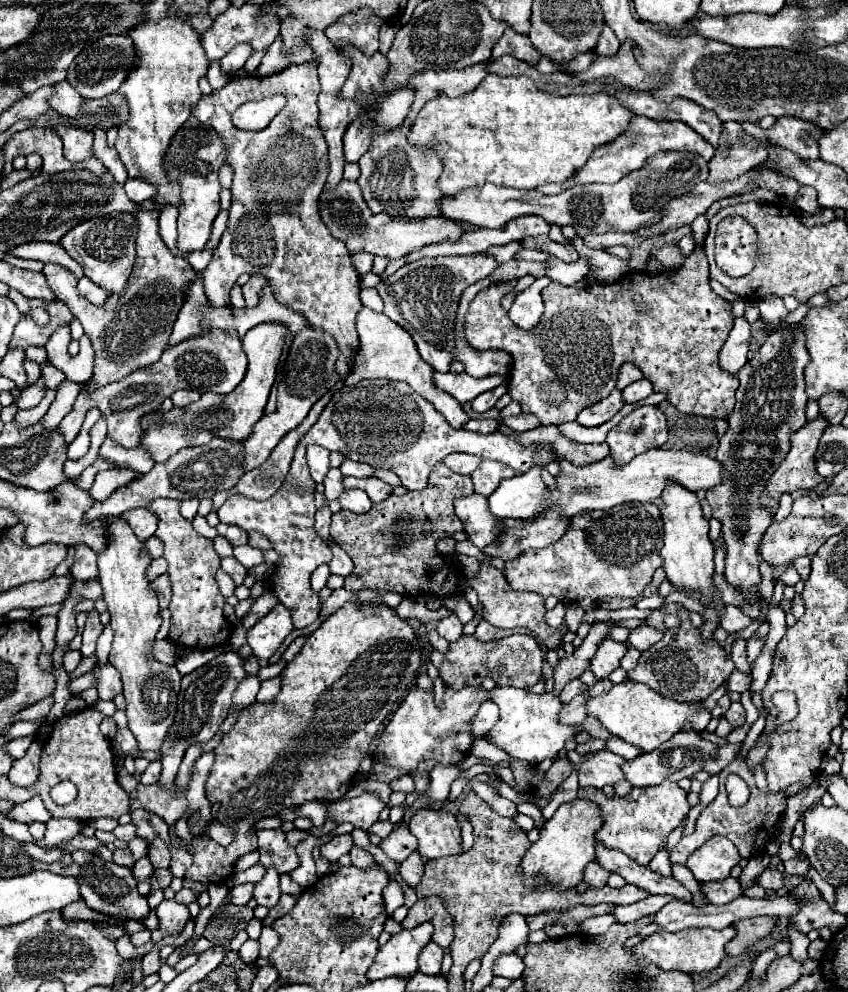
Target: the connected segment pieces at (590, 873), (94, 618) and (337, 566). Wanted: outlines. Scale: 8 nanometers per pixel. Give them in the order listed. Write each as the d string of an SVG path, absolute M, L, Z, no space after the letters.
M590 862L584 870L584 882L588 884L588 888L604 888L608 876L610 872L606 872L604 868L598 868L598 864L594 862Z
M94 608L88 610L88 612L86 612L86 628L84 628L84 632L82 632L82 648L80 648L82 656L94 654L94 650L96 650L96 640L98 640L98 636L102 634L102 630L104 630L104 626L102 626L102 622L100 622L98 612L96 612Z
M330 544L334 556L332 556L332 562L330 562L330 572L332 574L338 574L338 576L348 576L352 574L354 570L354 562L352 558L338 546L338 544Z

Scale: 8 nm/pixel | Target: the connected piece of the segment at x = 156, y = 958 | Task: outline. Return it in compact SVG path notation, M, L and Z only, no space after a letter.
M152 950L150 954L146 954L142 958L142 962L144 962L144 976L156 974L160 970L160 954L158 954L158 950Z

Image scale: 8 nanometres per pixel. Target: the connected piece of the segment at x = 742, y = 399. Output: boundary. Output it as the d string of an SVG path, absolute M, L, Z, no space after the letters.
M766 296L758 304L760 316L780 328L774 330L764 346L738 370L740 386L736 390L736 404L728 418L728 428L720 438L716 460L722 464L722 482L706 492L706 500L712 506L712 516L722 524L722 540L726 546L726 580L728 584L758 594L758 544L762 534L774 520L774 512L768 506L760 506L764 486L778 470L780 462L790 452L790 434L806 424L806 390L804 390L804 366L810 362L800 326L786 326L782 318L788 314L782 300Z

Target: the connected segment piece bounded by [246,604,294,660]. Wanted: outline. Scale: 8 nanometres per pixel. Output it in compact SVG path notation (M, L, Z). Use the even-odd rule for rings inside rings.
M278 604L268 616L264 616L246 632L246 642L256 658L268 660L292 630L294 626L290 620L290 612L286 610L286 606Z

